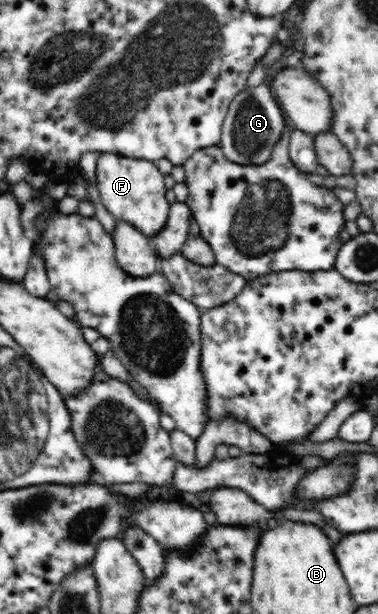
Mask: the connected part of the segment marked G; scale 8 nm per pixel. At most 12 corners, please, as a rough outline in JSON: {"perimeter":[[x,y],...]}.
{"perimeter":[[270,86],[230,103],[218,146],[263,164],[288,122]]}

